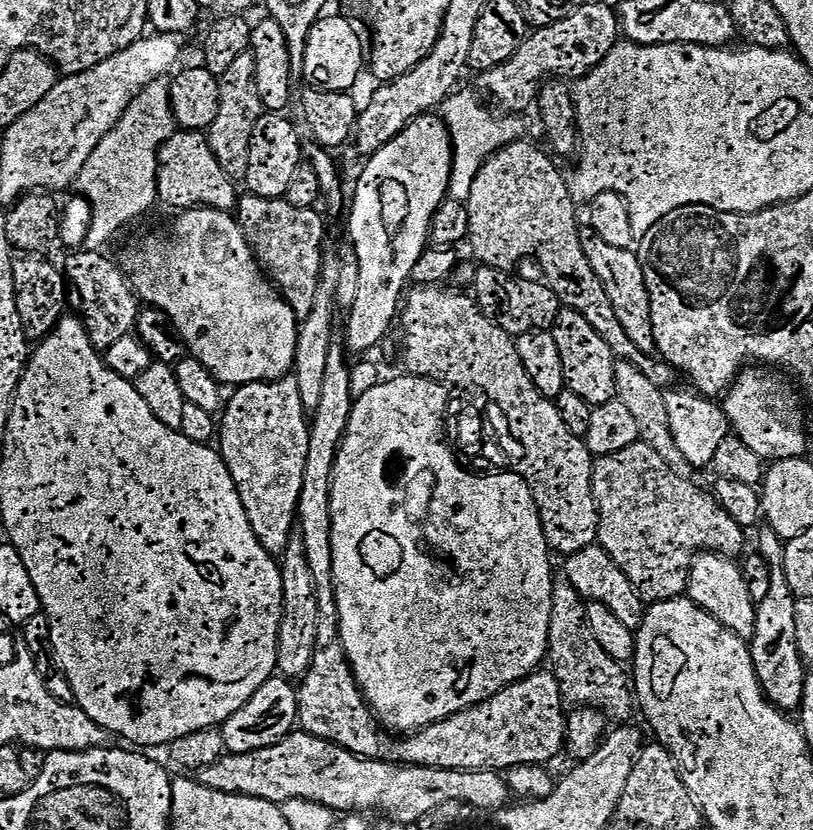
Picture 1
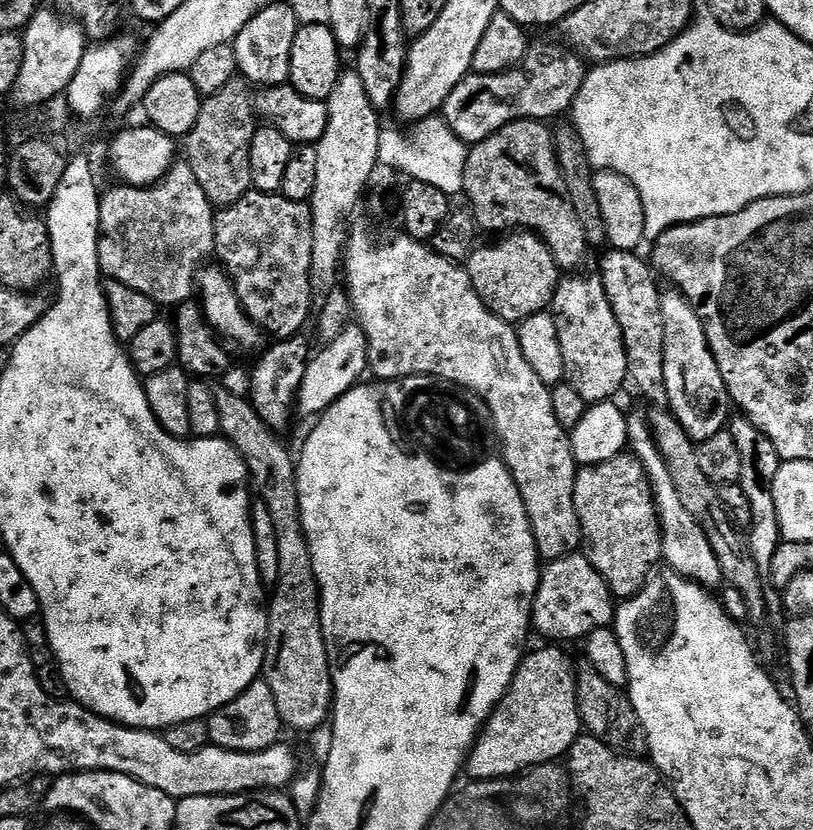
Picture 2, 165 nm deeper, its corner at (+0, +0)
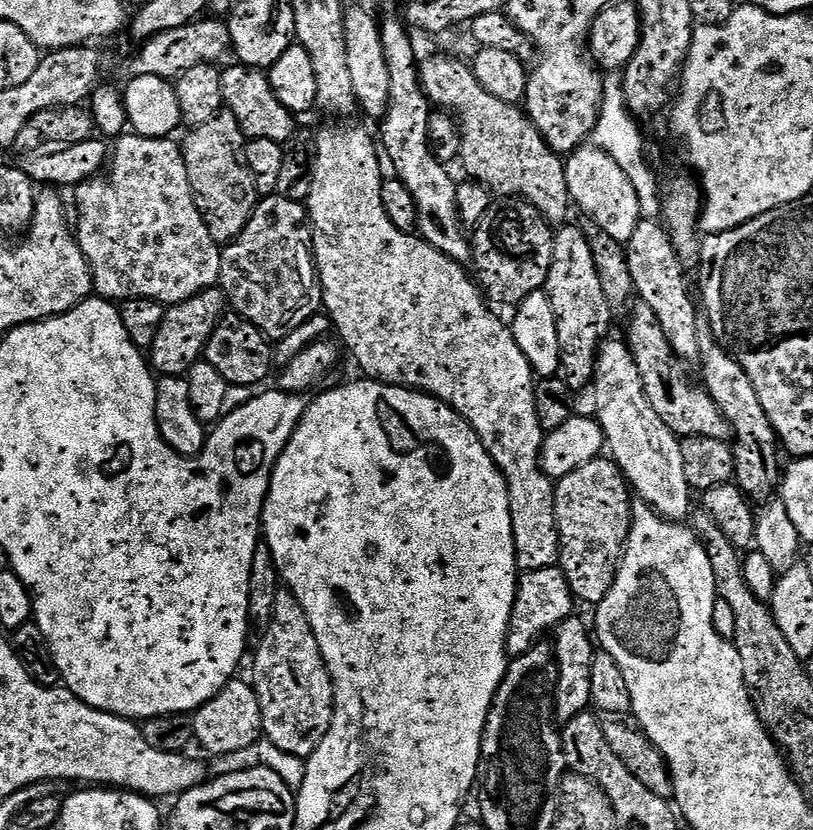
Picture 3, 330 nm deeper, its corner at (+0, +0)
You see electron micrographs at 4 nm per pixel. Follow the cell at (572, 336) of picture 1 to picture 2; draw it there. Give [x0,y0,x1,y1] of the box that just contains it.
[550,274,628,406]

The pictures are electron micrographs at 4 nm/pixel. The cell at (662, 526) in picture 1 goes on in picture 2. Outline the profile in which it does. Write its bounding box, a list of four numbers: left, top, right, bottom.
[574,454,662,602]

